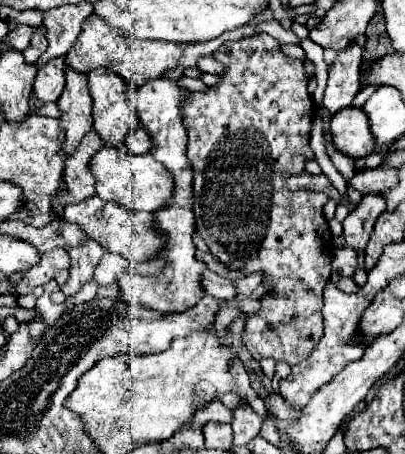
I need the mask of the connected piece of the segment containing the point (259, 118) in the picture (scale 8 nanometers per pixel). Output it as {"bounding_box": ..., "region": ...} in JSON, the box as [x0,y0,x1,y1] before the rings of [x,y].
{"bounding_box":[183,33,333,365],"region":[[[255,33],[253,37],[241,39],[241,41],[227,41],[223,43],[215,53],[215,59],[219,59],[225,67],[227,73],[221,77],[221,81],[211,87],[207,93],[191,93],[191,97],[187,99],[187,103],[183,105],[183,123],[189,135],[189,143],[187,143],[187,159],[191,163],[193,169],[193,213],[195,213],[195,221],[197,221],[197,233],[203,237],[203,241],[207,243],[209,251],[229,269],[239,269],[245,273],[255,273],[255,271],[263,271],[265,273],[265,281],[269,281],[269,277],[273,277],[273,289],[267,291],[267,295],[263,297],[261,305],[263,309],[255,315],[247,317],[247,327],[245,327],[245,335],[243,335],[243,343],[249,349],[249,353],[261,361],[261,359],[273,359],[273,361],[285,361],[289,365],[295,365],[297,361],[303,361],[313,345],[321,339],[323,333],[323,317],[321,317],[321,305],[323,305],[323,289],[329,281],[331,275],[331,261],[333,261],[333,237],[329,231],[329,225],[323,217],[323,205],[329,201],[329,197],[325,193],[317,193],[317,191],[291,191],[285,185],[285,175],[293,173],[299,175],[305,171],[307,161],[315,159],[311,147],[309,147],[309,133],[311,133],[311,123],[313,123],[313,113],[315,113],[315,103],[307,91],[307,73],[303,69],[303,63],[299,59],[293,59],[289,55],[285,55],[281,51],[281,43],[277,39],[273,39],[267,33]]]}

